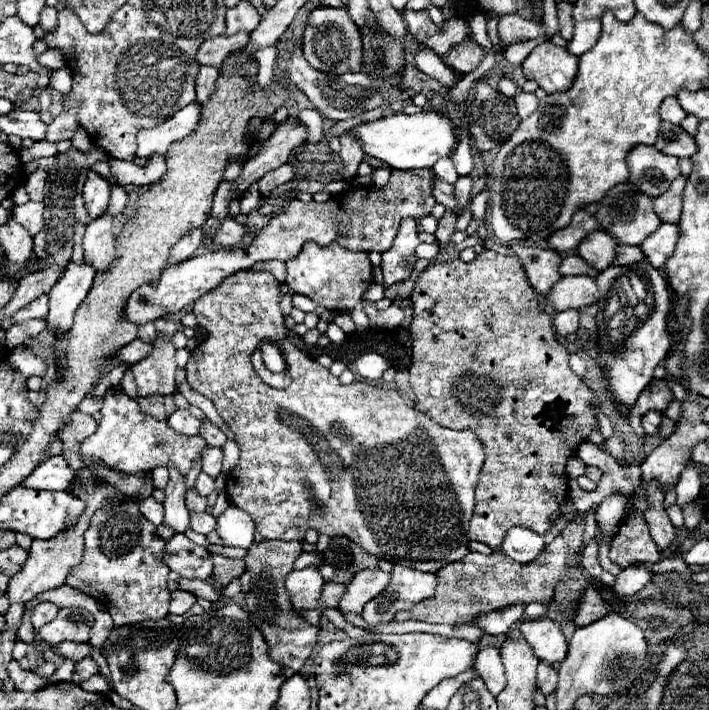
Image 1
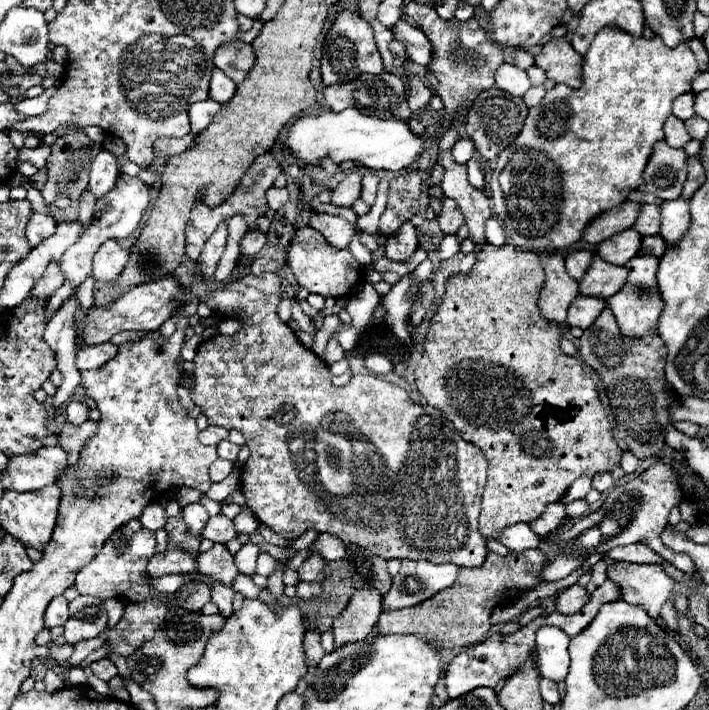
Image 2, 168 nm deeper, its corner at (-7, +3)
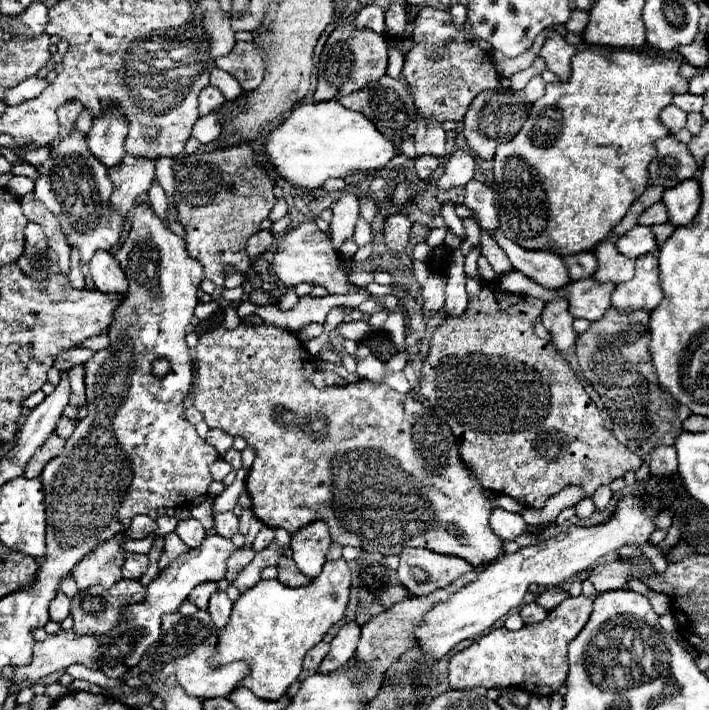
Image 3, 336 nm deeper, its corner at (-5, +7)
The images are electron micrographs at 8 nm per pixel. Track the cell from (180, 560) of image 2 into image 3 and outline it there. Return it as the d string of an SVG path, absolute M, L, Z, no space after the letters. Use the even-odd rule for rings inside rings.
M128 552L128 554L126 554L126 562L124 562L124 566L122 566L122 574L124 574L124 578L140 580L142 574L146 572L146 568L148 568L148 556L146 556L146 554Z

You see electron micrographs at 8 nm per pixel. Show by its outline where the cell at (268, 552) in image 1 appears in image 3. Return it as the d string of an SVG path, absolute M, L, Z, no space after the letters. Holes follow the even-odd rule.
M328 642L316 644L316 646L306 654L306 658L304 658L304 668L306 668L306 670L316 670L316 668L320 666L320 662L324 660L324 656L328 654L328 650L330 650L330 644L328 644Z

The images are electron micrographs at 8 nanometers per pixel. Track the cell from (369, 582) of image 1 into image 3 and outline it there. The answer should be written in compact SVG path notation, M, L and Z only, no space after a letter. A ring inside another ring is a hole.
M356 620L344 624L338 634L330 642L330 652L322 660L318 672L332 672L340 666L344 666L354 654L356 654L356 644L360 640L360 624Z

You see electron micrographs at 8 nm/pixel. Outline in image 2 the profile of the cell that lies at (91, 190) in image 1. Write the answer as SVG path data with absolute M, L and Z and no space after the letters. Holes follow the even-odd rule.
M102 148L94 156L92 166L90 166L90 192L96 198L104 196L106 192L110 192L114 188L118 176L120 176L120 170L118 170L116 156Z

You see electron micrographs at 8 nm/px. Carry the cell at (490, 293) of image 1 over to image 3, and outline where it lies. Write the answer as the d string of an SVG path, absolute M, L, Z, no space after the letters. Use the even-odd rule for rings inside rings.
M498 276L496 280L482 282L482 288L478 292L478 296L468 300L468 308L460 316L444 316L444 322L434 330L432 340L430 340L428 356L426 356L426 360L424 360L422 368L420 368L420 392L430 402L430 406L436 410L436 414L452 428L452 432L454 432L454 436L458 440L462 460L478 474L478 478L482 480L482 486L486 490L490 490L494 494L512 496L522 506L536 508L536 510L544 508L544 502L550 496L554 496L556 492L560 492L568 484L582 484L584 490L588 492L588 496L592 496L594 490L600 484L610 484L614 478L624 476L628 470L636 470L642 464L642 460L636 454L632 454L626 446L622 446L612 436L612 432L608 432L604 428L604 420L600 416L600 410L594 406L594 402L586 394L586 390L584 390L584 386L580 382L580 376L572 370L568 360L564 356L558 356L558 350L550 342L546 342L546 340L542 340L542 338L538 338L534 334L534 322L536 322L536 318L540 318L540 314L544 310L544 300L528 296L528 294L510 294L510 292L500 290L500 286L498 286L500 278L502 276Z

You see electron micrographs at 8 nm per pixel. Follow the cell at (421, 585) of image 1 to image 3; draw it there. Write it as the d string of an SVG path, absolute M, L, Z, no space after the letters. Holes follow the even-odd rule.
M404 548L400 552L398 578L412 596L424 596L450 586L472 566L458 556L444 556L424 548Z

